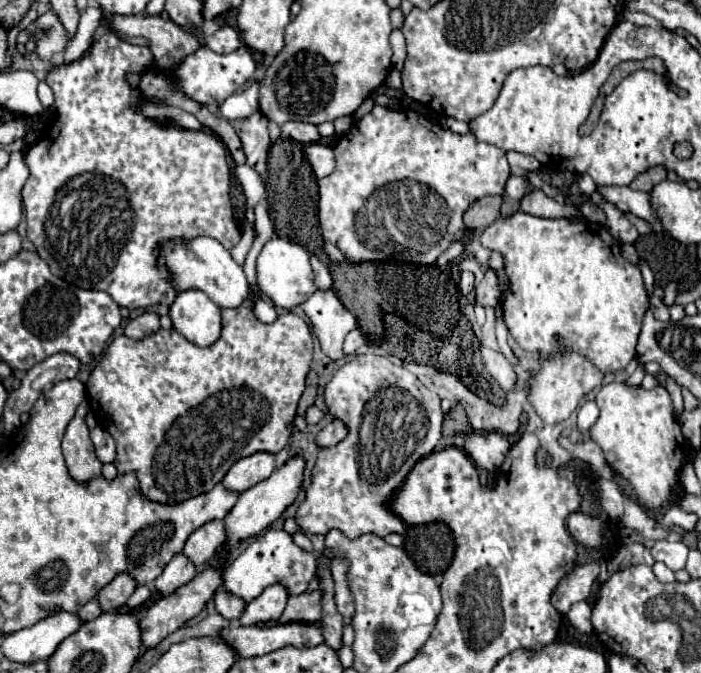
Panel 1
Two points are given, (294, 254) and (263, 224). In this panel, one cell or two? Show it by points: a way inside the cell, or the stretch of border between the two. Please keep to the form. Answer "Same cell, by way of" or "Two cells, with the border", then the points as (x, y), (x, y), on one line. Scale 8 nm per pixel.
Two cells, with the border (259, 292), (258, 284), (256, 283), (256, 261), (259, 257), (260, 251), (263, 249), (263, 246), (271, 238), (277, 236)

